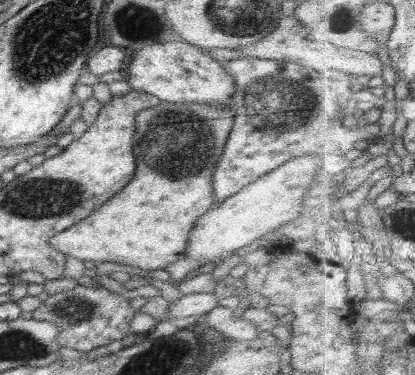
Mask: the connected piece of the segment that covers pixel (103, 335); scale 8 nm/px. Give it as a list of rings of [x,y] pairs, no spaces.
[[[77,284],[71,290],[50,295],[47,300],[42,301],[32,312],[32,318],[57,324],[59,345],[88,352],[127,337],[132,332],[131,322],[135,314],[135,310],[129,305],[129,299],[111,293],[105,287],[90,288]]]

